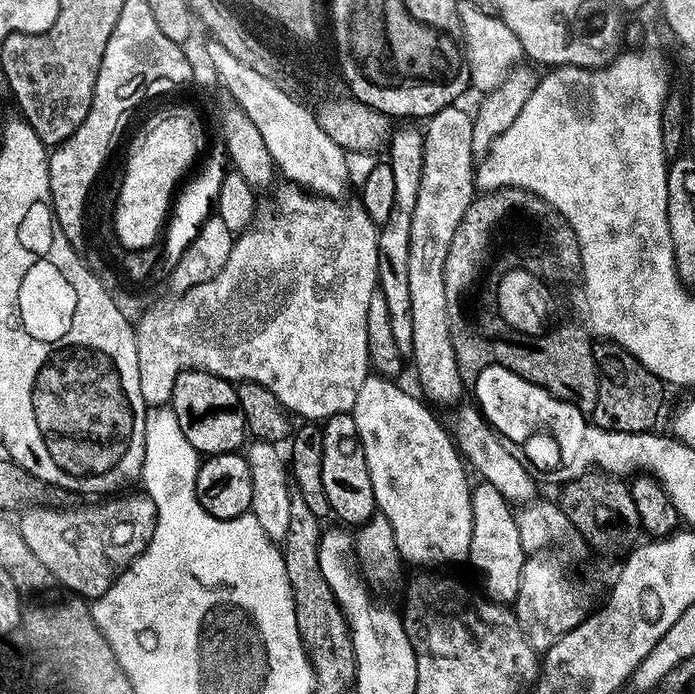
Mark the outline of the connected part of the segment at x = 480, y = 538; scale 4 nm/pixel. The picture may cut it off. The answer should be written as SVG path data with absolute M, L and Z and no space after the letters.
M480 482L480 485L471 489L472 514L473 514L473 537L470 538L469 559L470 564L476 567L476 572L480 575L480 580L484 583L483 591L491 599L497 602L508 602L516 597L522 586L522 576L524 574L524 564L526 554L524 547L526 541L518 532L516 525L516 514L513 505L498 490L498 486L487 482Z

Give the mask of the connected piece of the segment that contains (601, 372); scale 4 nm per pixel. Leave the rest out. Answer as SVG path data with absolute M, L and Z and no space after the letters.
M597 339L592 345L596 373L598 374L598 394L594 402L594 410L590 413L590 419L597 429L605 428L608 434L613 432L650 432L657 427L656 419L660 416L660 407L664 404L664 391L666 385L659 376L655 376L634 354L630 354L620 344L613 340Z

